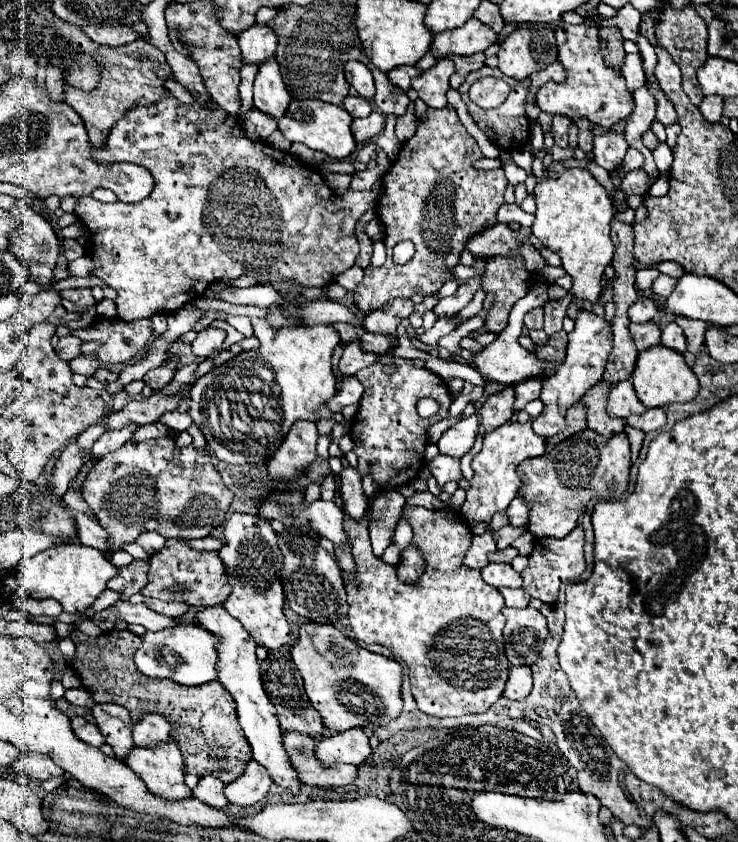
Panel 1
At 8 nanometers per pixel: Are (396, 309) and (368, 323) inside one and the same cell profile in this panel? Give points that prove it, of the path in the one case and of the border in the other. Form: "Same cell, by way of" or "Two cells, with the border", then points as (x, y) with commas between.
Same cell, by way of (382, 318)

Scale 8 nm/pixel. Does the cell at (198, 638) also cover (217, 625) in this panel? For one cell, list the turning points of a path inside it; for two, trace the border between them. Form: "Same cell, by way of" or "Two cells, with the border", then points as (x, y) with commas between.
Two cells, with the border (197, 623), (219, 639), (219, 643), (215, 646), (218, 649), (217, 680)

